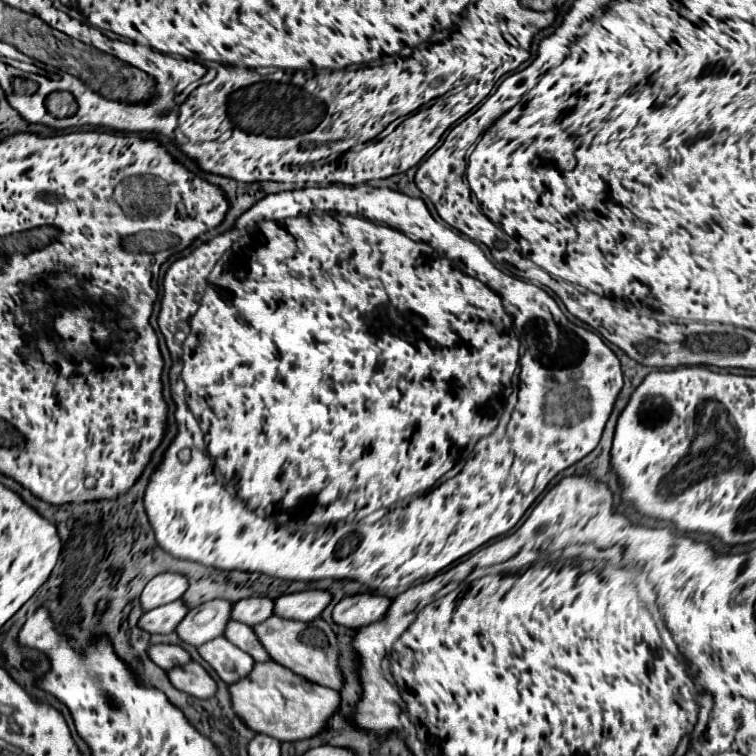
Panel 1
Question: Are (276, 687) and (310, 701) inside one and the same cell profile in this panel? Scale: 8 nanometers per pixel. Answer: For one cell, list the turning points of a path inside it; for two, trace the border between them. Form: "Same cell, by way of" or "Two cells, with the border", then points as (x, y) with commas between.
Same cell, by way of (293, 693)

